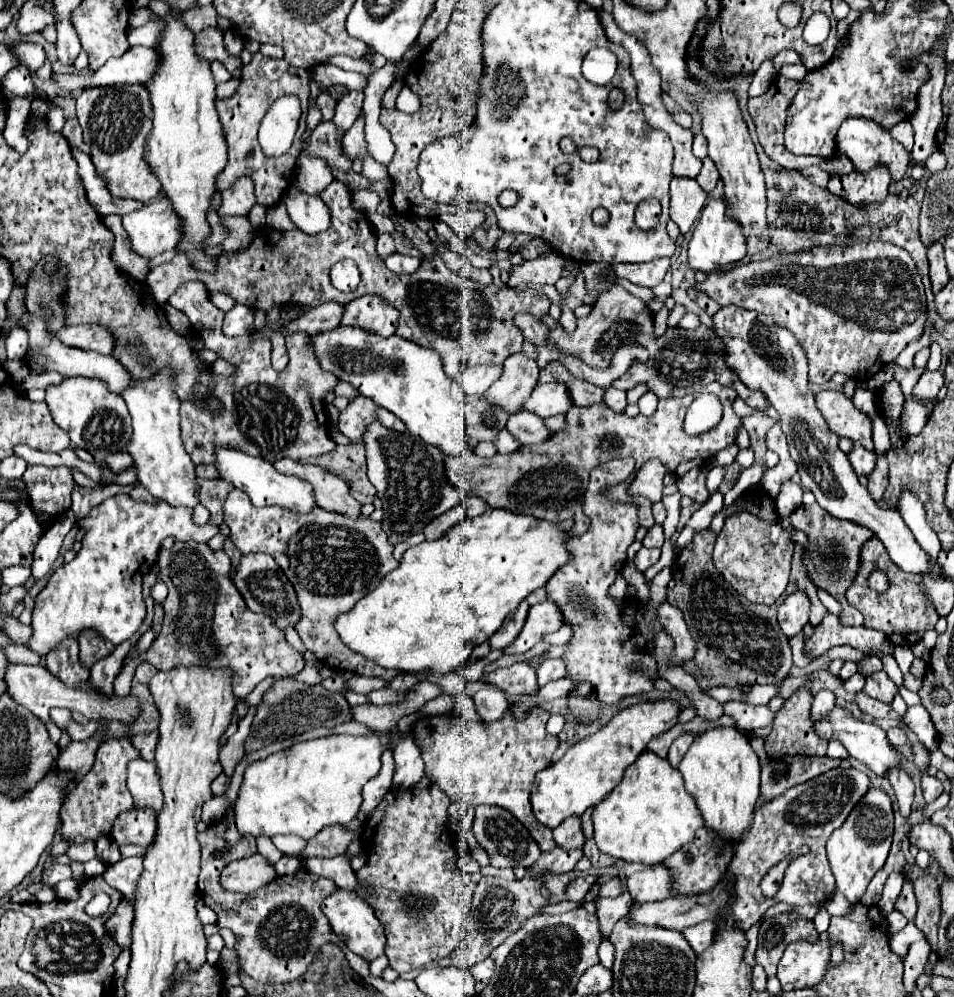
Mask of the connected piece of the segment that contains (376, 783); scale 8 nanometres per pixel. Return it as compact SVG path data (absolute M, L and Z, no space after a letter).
M385 750L381 762L383 762L383 768L381 768L379 776L373 778L373 780L369 780L365 784L365 788L363 788L363 804L361 804L361 810L357 814L357 818L359 818L361 824L369 818L371 810L381 802L381 798L385 796L385 792L391 788L391 778L393 778L393 770L395 770L393 752Z

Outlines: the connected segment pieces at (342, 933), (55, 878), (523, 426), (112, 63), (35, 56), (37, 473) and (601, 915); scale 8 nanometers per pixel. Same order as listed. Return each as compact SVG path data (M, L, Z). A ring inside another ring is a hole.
M339 888L337 892L333 892L325 902L323 902L323 912L329 918L329 924L333 928L333 932L347 944L347 948L351 952L355 952L357 956L365 958L367 962L379 958L385 952L385 928L381 926L381 922L377 920L377 916L373 914L373 910L369 908L369 904L359 898L353 890L343 890Z
M55 864L53 868L49 868L49 870L43 872L43 878L41 880L45 884L57 884L57 882L67 880L67 878L71 878L71 868L69 866L63 866L63 864Z
M517 412L509 416L507 430L521 442L521 444L537 444L545 442L553 432L543 424L541 418L537 418L531 412Z
M133 46L123 56L109 60L103 68L91 74L57 74L55 80L65 90L87 86L113 86L113 84L145 84L157 72L161 56L155 48Z
M19 42L13 46L13 52L19 56L21 64L33 72L37 72L43 64L45 64L45 52L41 46L37 44L29 44L29 42Z
M27 466L22 479L31 496L33 512L43 528L71 508L71 492L77 482L69 468Z
M623 892L619 898L601 898L597 902L597 918L599 918L599 932L601 940L607 940L617 920L621 920L633 906L633 900L627 892Z

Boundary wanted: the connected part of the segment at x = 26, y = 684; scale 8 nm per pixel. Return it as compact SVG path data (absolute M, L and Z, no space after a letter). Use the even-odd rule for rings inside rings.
M9 664L5 670L5 684L7 684L7 692L9 696L25 706L27 710L31 710L37 718L41 718L43 722L47 722L47 714L51 708L67 708L67 710L79 710L81 714L85 714L91 720L117 720L117 722L131 722L139 716L139 704L133 696L113 696L113 698L101 698L95 692L89 692L89 684L85 682L79 688L67 688L65 684L61 684L53 674L49 674L49 670L45 670L45 666L27 666L27 664Z

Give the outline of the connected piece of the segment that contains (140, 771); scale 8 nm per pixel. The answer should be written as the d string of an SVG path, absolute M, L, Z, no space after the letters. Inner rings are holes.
M135 758L133 762L129 762L127 788L133 794L137 808L149 806L155 812L161 810L163 794L161 794L161 786L155 774L155 762L147 762L143 758Z

